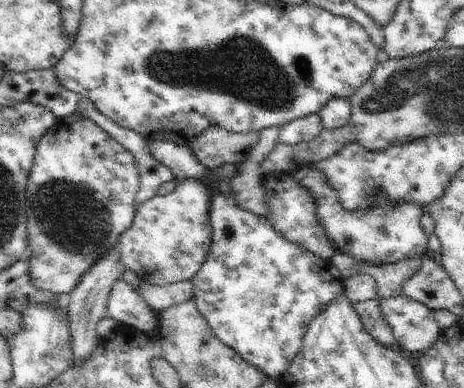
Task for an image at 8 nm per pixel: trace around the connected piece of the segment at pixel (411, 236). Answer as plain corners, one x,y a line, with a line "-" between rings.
300,167
295,169
291,176
315,197
315,214
326,236
331,240
334,252
343,252
356,261
375,267
414,257
422,257
423,260
429,238
421,223
424,212
418,203
406,201
393,205
386,199
372,207
371,211
348,210
341,206
337,190
327,183
327,178
320,171

